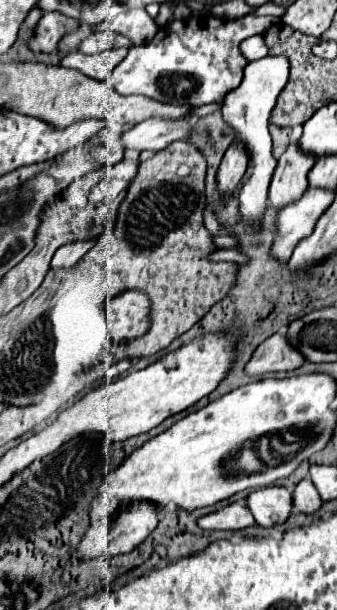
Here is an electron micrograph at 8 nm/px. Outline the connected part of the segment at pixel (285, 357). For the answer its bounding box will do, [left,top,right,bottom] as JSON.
[245,330,305,376]

